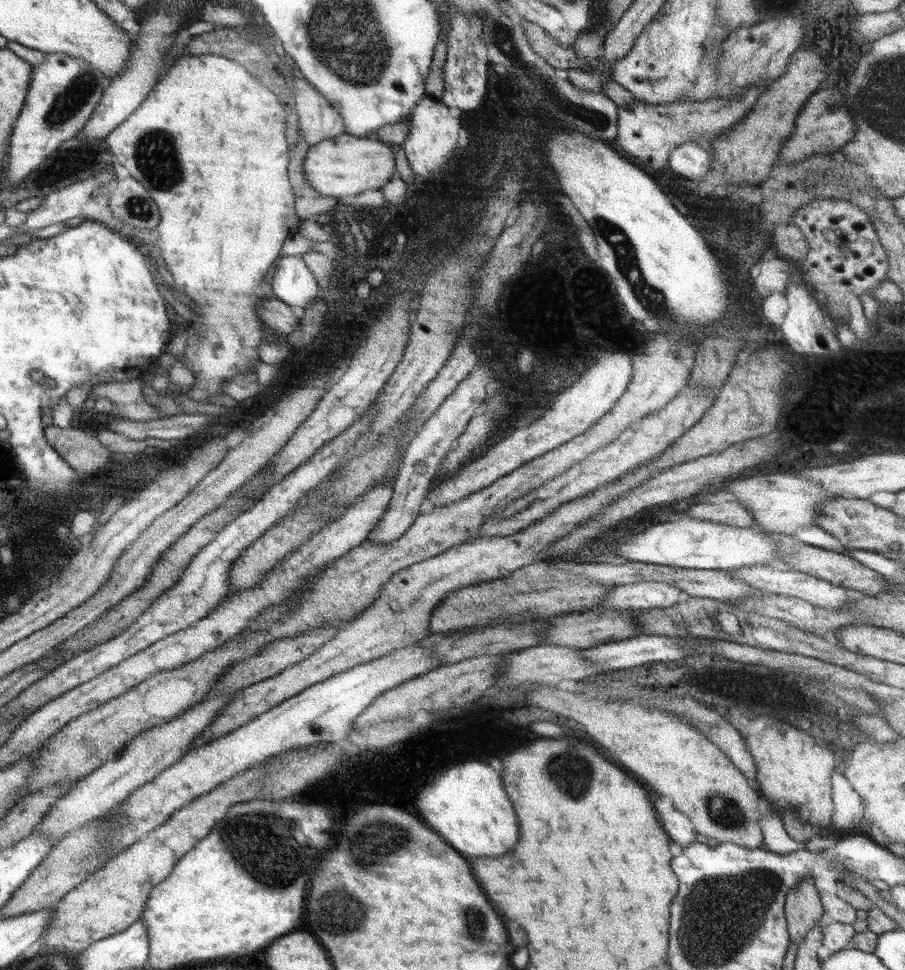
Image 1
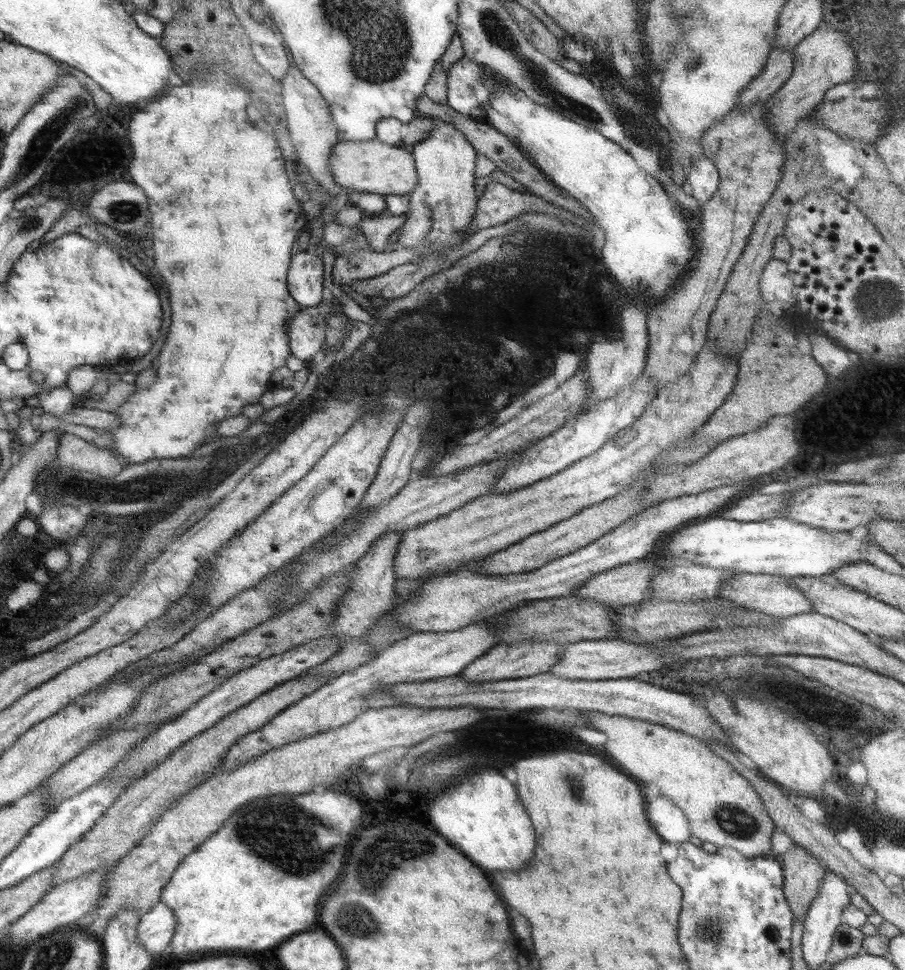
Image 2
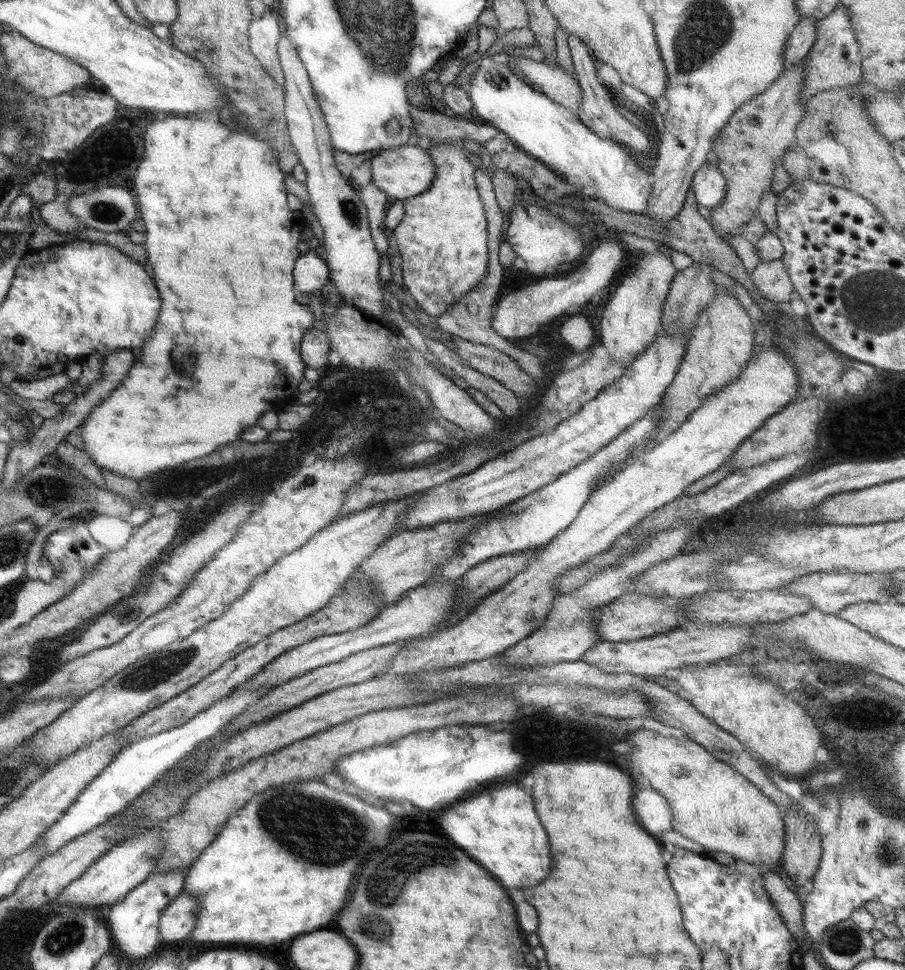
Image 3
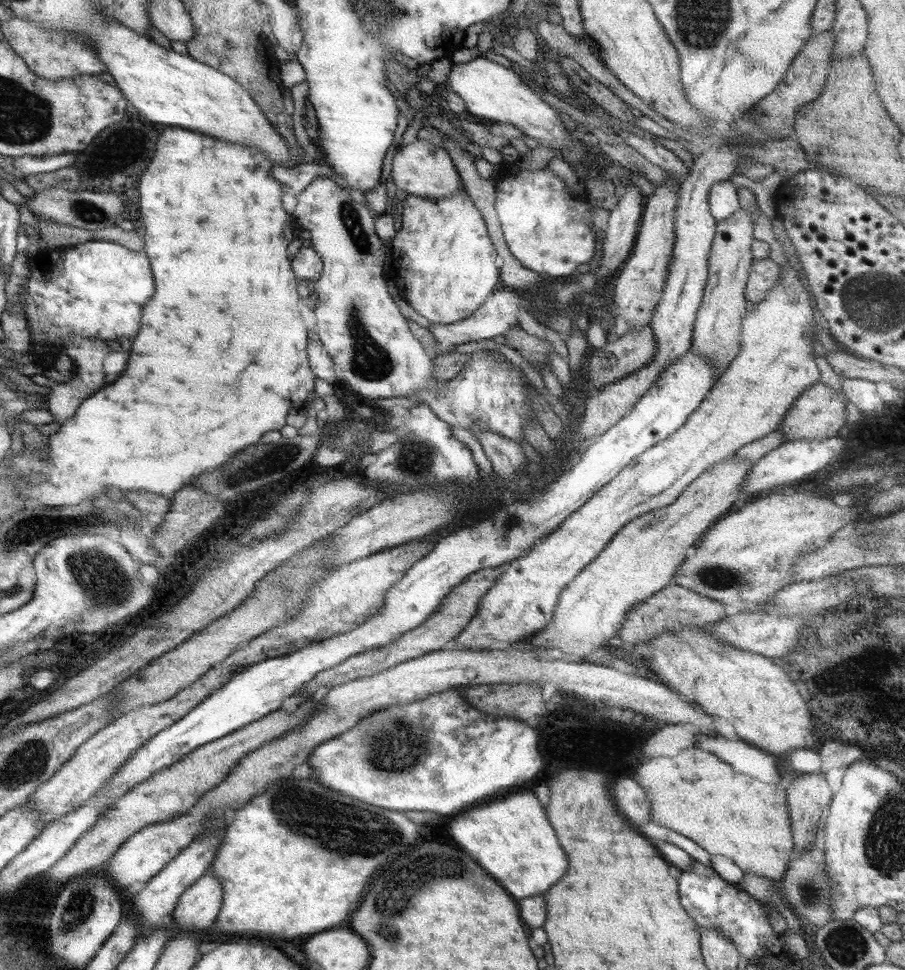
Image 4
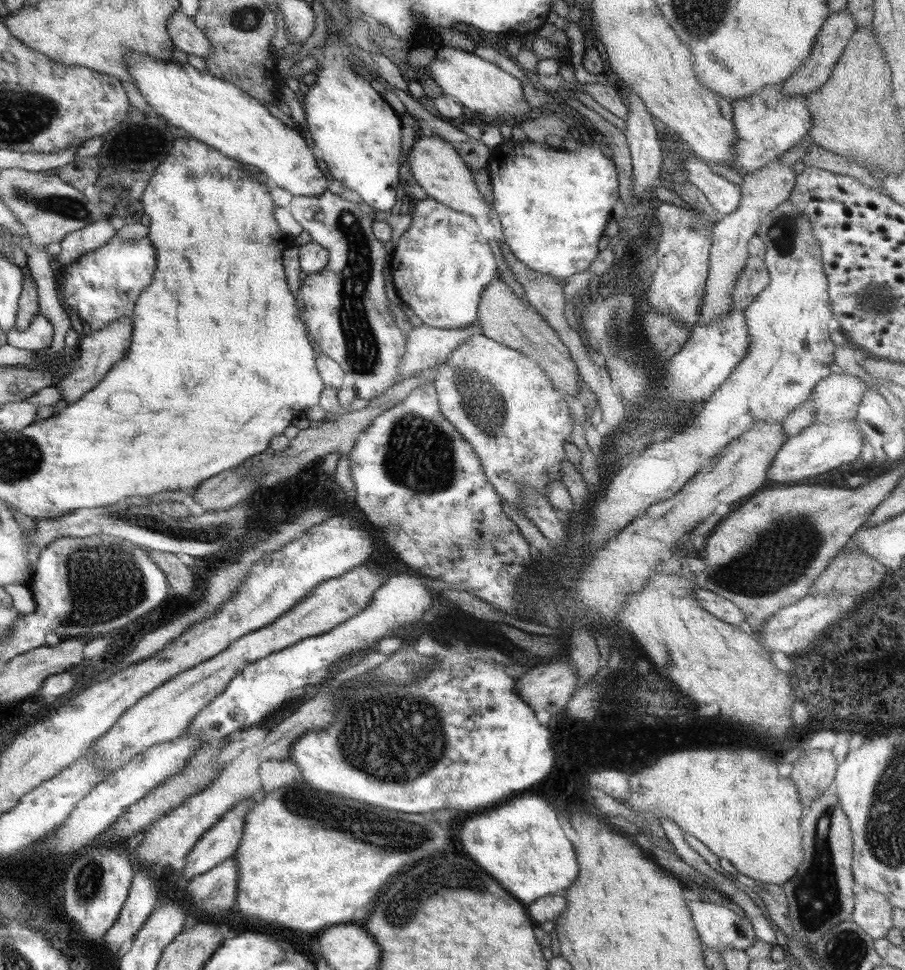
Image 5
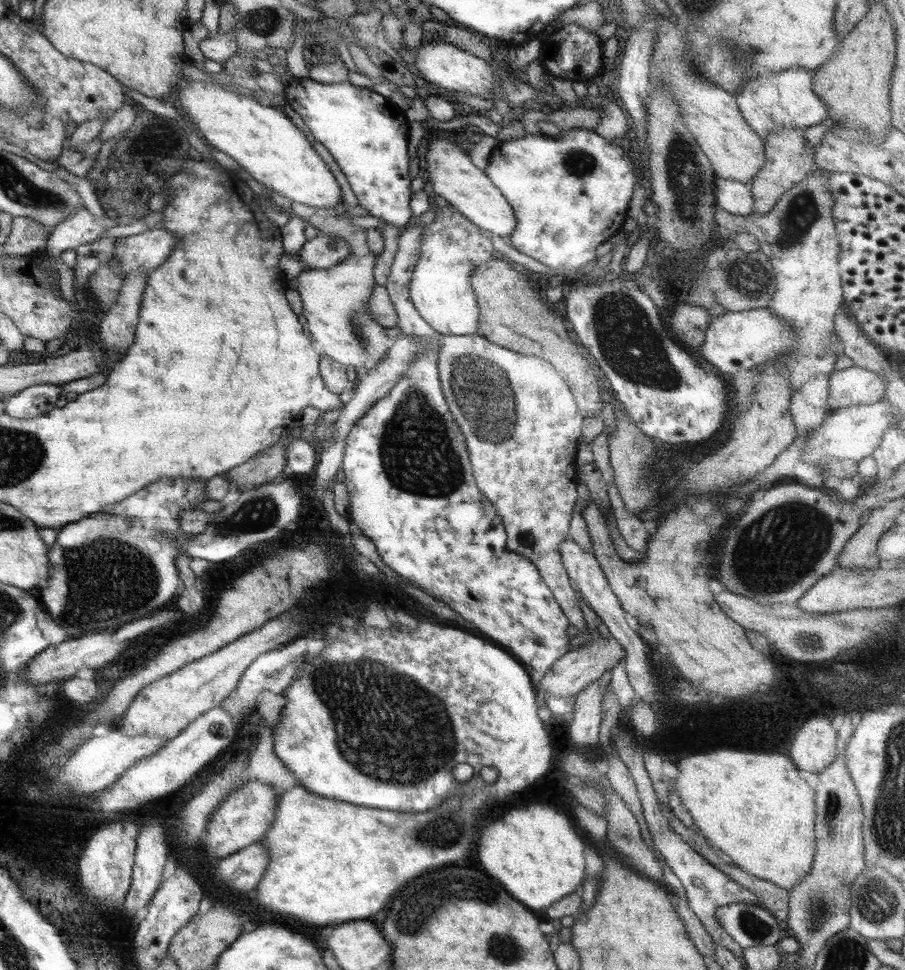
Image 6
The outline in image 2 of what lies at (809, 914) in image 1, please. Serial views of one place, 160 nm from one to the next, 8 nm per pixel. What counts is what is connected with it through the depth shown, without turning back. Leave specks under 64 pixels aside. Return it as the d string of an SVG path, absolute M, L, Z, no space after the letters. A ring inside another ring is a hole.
M794 844L782 858L783 893L793 919L804 921L810 905L818 896L825 869L808 851Z

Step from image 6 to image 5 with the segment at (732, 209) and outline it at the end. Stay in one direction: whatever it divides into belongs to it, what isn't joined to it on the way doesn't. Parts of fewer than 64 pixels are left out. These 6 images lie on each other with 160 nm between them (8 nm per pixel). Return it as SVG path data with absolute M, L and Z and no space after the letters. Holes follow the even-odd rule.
M693 155L686 158L683 170L685 170L687 182L697 186L721 216L733 213L738 208L741 201L741 187L712 173L700 158Z

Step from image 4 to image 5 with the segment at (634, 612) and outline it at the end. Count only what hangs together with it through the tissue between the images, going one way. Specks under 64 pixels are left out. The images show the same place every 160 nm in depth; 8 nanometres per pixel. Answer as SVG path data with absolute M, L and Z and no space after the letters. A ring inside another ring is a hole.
M696 588L694 592L696 602L710 614L732 626L741 628L745 626L745 614L731 600L703 588Z

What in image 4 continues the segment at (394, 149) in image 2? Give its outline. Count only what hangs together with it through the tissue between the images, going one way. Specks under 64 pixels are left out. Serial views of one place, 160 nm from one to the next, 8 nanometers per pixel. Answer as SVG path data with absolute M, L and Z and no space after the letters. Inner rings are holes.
M421 139L409 142L396 150L392 159L392 182L398 190L404 190L409 195L432 200L453 195L464 189L449 152Z

